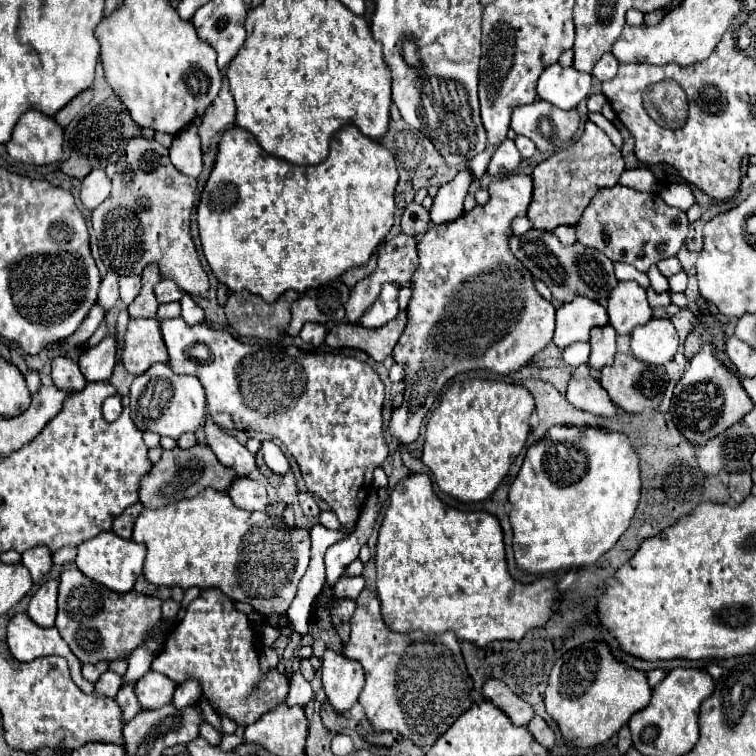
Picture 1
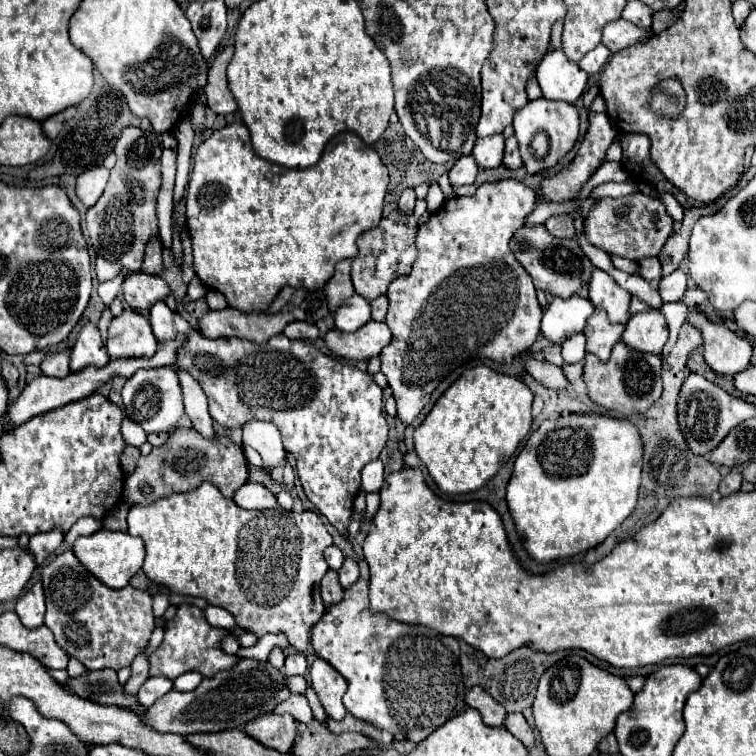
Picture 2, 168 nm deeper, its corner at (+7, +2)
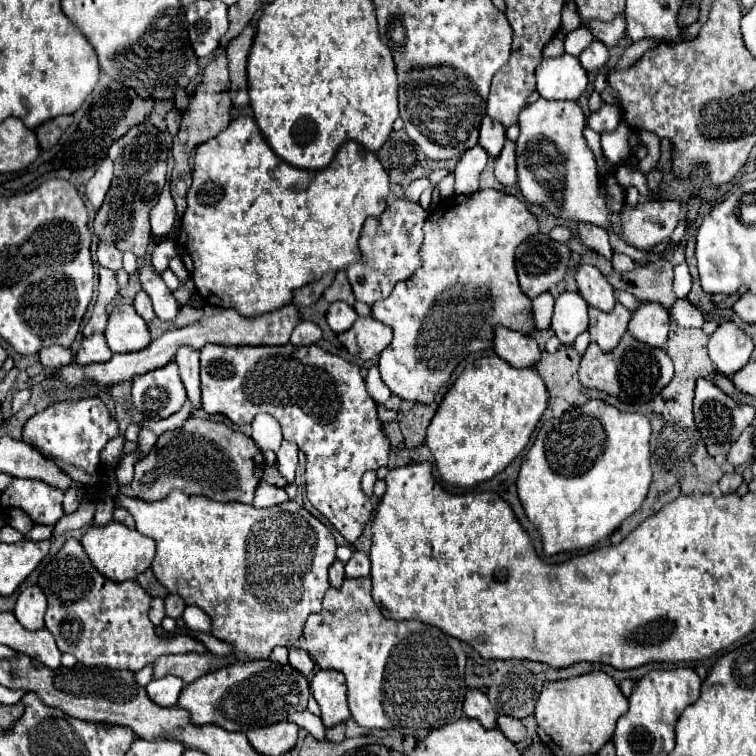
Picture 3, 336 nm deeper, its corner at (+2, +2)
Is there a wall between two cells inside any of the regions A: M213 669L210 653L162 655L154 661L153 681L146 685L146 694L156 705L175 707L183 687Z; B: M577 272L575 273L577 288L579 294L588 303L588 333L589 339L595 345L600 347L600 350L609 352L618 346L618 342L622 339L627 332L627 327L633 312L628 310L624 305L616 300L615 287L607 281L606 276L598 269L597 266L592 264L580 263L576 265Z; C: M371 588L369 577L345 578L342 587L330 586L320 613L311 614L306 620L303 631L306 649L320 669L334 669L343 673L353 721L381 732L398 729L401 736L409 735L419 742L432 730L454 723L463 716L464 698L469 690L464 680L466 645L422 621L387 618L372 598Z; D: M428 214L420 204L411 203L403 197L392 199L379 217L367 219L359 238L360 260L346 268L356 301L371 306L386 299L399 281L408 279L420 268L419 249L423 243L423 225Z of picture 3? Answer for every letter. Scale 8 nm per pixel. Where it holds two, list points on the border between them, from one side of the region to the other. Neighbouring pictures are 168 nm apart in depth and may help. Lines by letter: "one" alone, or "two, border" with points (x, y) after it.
A: two, border (153, 679), (173, 674), (178, 676), (185, 684)
B: two, border (617, 302), (609, 311), (589, 306)
C: one
D: one

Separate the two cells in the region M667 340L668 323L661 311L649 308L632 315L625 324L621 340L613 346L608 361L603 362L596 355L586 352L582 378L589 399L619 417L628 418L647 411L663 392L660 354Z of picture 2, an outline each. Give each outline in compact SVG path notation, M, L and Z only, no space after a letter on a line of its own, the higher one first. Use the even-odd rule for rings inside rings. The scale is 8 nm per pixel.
M649 308L632 315L625 324L621 340L637 351L661 354L668 340L668 323L664 314Z
M623 340L613 346L611 356L605 362L586 352L582 378L589 399L613 411L619 417L628 418L647 411L663 392L661 359L660 354L637 351L627 346Z

